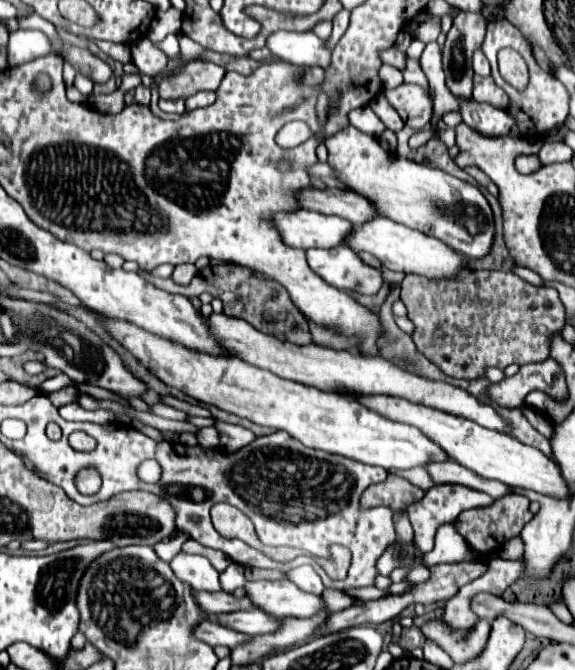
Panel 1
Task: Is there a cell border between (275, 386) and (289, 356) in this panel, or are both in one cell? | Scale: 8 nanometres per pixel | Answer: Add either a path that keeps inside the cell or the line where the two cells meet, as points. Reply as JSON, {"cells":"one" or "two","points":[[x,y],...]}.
{"cells":"two","points":[[234,355],[247,361],[250,365],[271,371],[284,379],[294,380],[312,387],[318,387],[318,389],[323,389],[324,391],[333,392]]}

